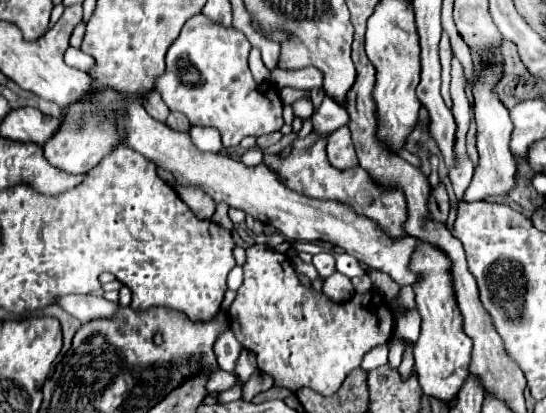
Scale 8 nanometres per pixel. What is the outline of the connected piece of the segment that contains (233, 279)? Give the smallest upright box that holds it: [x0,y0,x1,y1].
[227,267,243,291]

